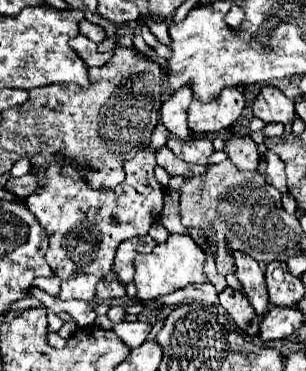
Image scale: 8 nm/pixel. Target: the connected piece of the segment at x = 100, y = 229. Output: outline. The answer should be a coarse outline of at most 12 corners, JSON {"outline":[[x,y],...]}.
{"outline":[[154,153],[92,189],[48,165],[26,197],[48,233],[60,299],[90,301],[118,245],[160,219]]}

